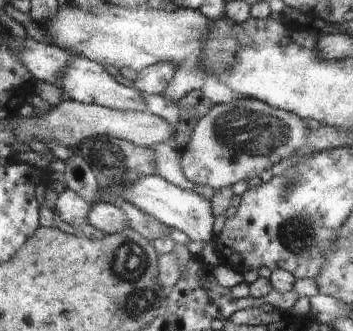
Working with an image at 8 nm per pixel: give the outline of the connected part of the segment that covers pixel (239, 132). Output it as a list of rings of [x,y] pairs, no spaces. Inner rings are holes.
[[[244,98],[232,103],[215,104],[196,124],[188,145],[180,149],[183,173],[190,182],[208,184],[214,190],[224,186],[231,187],[240,180],[260,177],[264,170],[289,157],[305,143],[305,136],[308,133],[308,126],[298,115],[282,109],[274,109],[269,104],[256,99]]]

